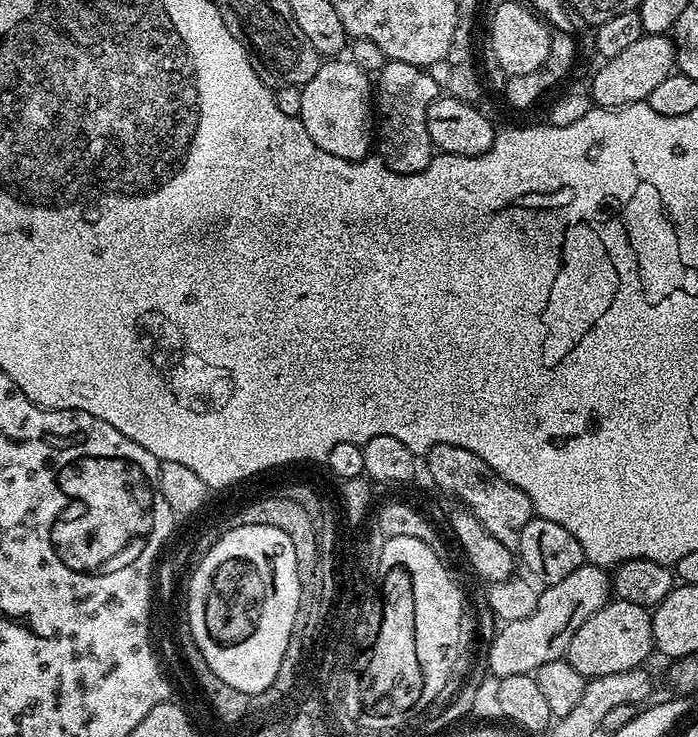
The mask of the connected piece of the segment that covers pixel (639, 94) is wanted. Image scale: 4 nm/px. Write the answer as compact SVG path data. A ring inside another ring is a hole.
M647 34L633 42L622 54L604 60L601 68L592 76L590 91L593 105L597 108L625 108L631 104L643 104L650 90L655 90L664 79L673 75L676 68L676 46L667 35L649 36Z

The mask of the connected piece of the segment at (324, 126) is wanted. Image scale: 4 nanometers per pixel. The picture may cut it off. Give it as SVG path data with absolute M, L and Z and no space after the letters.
M348 58L321 63L318 74L300 88L302 110L298 119L326 154L347 160L362 160L374 144L374 84L369 73Z

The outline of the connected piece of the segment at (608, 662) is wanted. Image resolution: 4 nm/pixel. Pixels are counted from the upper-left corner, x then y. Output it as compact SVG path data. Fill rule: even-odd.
M612 598L579 626L569 640L566 659L578 674L591 678L634 670L641 667L645 663L643 660L653 652L652 612L642 606L634 606L634 602Z

